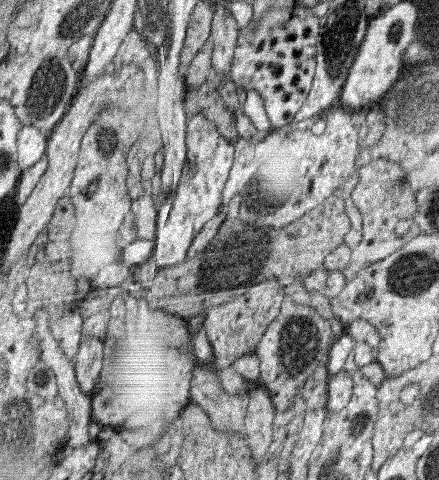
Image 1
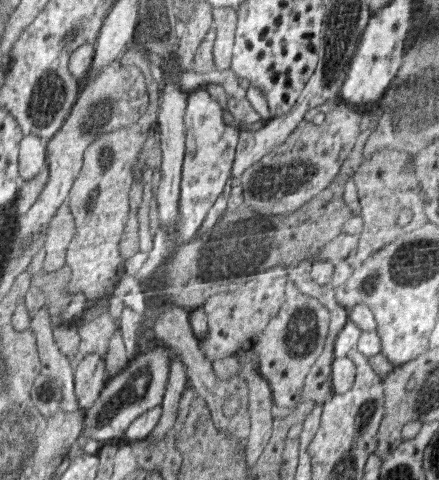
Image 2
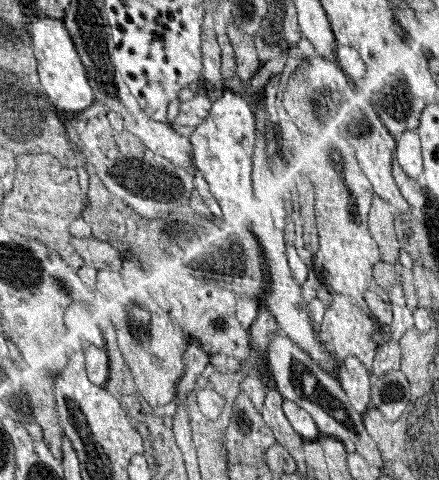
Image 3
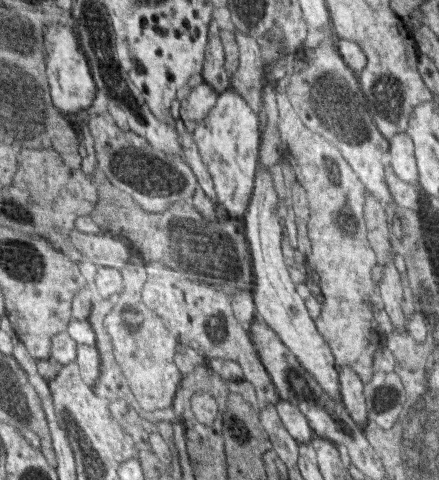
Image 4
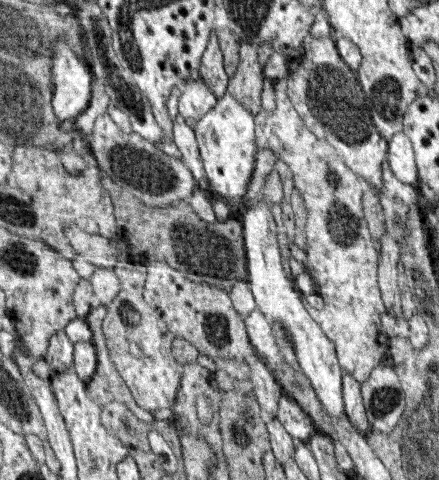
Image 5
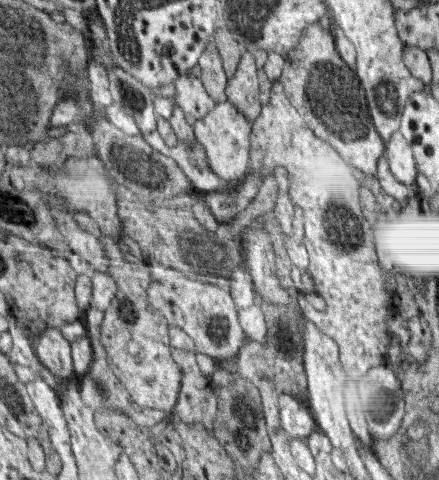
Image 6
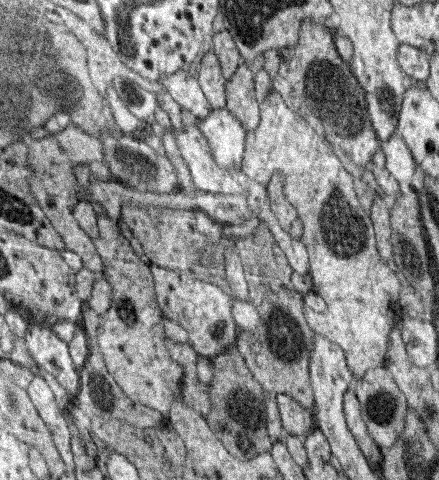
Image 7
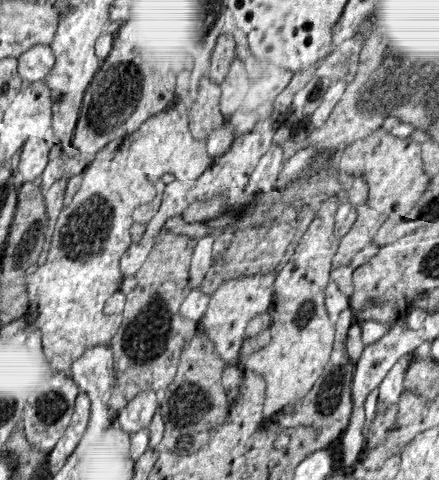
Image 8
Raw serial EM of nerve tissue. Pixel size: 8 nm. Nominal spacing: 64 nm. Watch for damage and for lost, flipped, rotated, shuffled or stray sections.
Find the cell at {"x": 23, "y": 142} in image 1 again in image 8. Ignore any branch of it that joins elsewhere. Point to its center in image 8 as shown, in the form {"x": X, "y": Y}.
{"x": 34, "y": 153}

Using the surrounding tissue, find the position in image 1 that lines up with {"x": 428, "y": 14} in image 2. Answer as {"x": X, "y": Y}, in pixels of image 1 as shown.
{"x": 427, "y": 25}

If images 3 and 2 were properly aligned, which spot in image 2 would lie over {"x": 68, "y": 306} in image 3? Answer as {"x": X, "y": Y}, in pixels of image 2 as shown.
{"x": 366, "y": 302}

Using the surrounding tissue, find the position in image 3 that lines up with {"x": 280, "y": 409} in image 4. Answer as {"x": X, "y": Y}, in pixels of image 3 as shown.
{"x": 284, "y": 405}

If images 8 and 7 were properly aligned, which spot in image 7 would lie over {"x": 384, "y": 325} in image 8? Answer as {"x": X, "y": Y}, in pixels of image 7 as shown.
{"x": 46, "y": 326}

